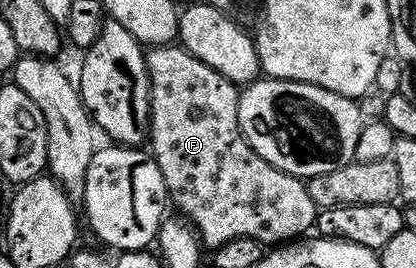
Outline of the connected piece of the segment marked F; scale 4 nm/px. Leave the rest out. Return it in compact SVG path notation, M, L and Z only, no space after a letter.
M175 42L148 47L145 55L147 57L147 73L151 75L149 152L154 156L157 165L161 168L161 174L164 175L168 197L173 201L174 206L176 204L184 213L179 212L197 229L200 241L211 250L221 247L225 242L233 242L233 238L253 238L254 240L260 240L265 246L279 246L284 242L294 241L296 238L310 233L307 231L310 228L312 231L313 225L316 223L317 207L313 198L310 197L306 183L300 177L265 162L265 158L261 158L261 154L257 154L257 150L253 150L253 146L249 146L247 140L240 139L241 133L239 119L237 118L240 89L237 85L229 78L217 74L217 70L213 70L213 66L205 66L205 62L201 62L201 58L193 58L193 54L189 54L189 50L185 50Z

